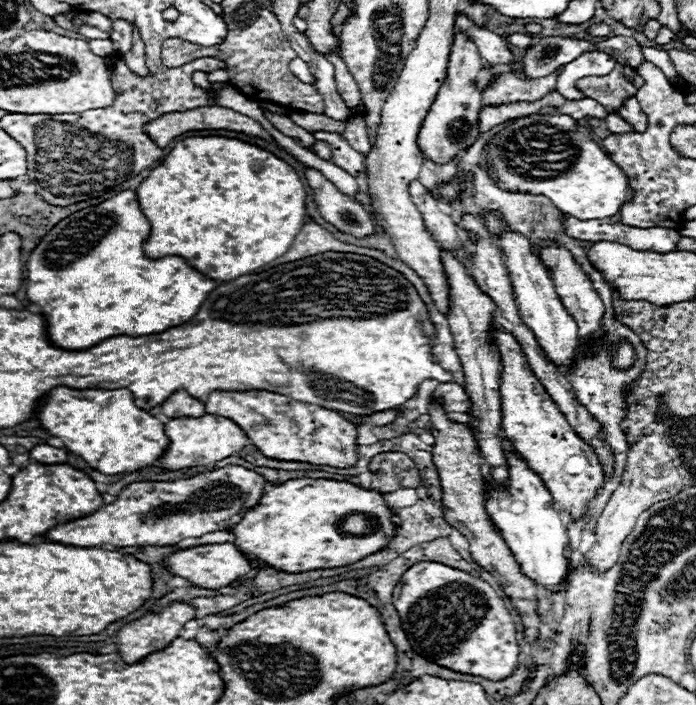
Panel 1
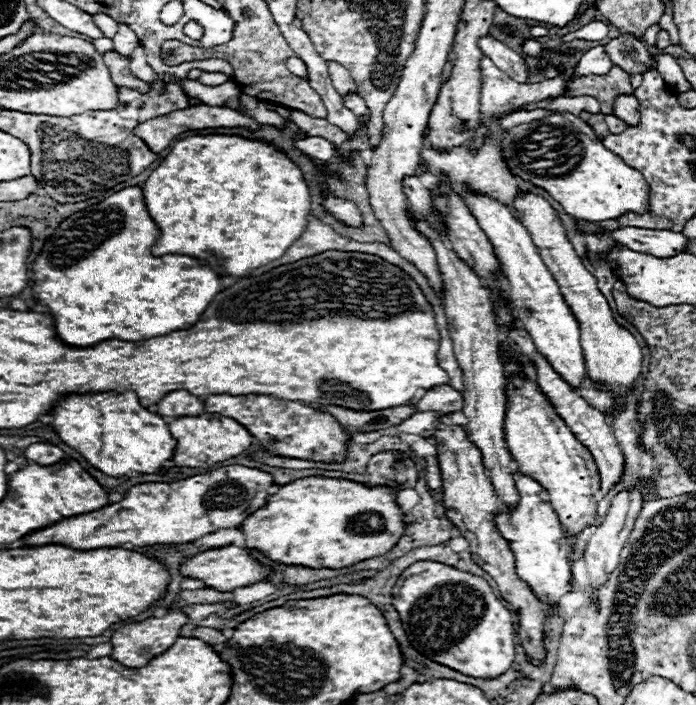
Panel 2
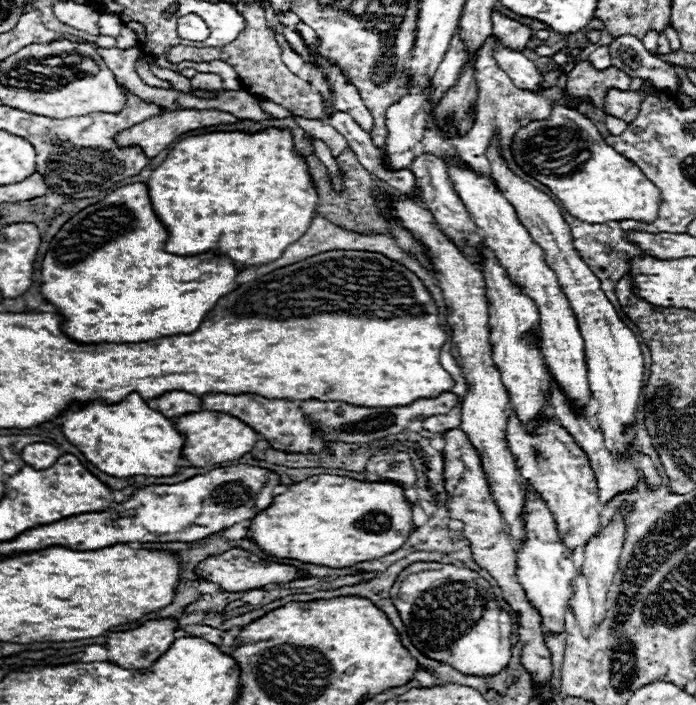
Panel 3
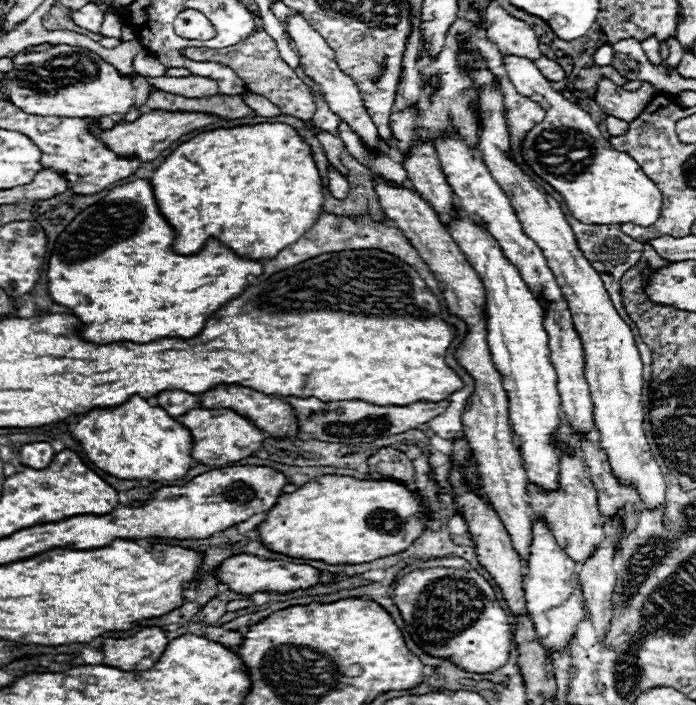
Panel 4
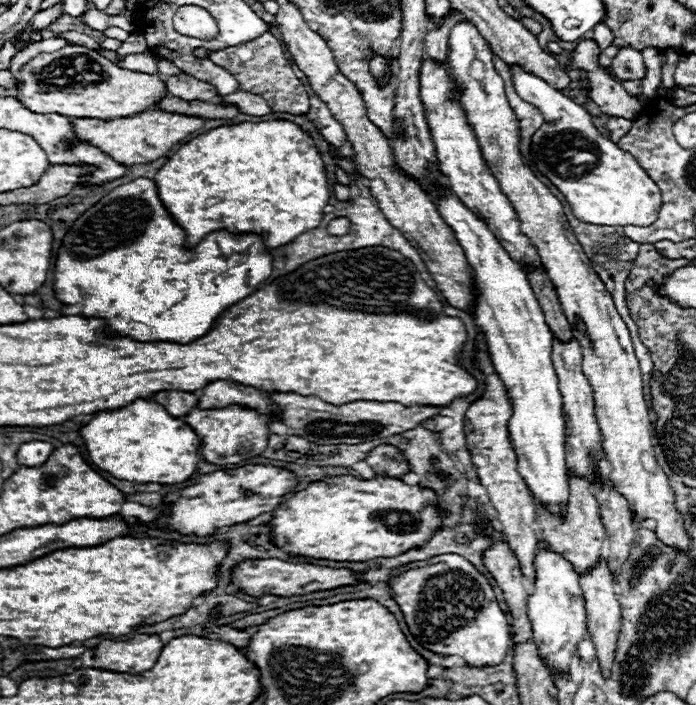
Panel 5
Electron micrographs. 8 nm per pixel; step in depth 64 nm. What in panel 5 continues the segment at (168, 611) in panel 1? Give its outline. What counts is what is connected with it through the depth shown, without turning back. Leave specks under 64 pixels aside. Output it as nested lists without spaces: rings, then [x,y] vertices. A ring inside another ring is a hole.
[[[140,634],[126,642],[104,640],[100,642],[94,652],[94,668],[98,670],[112,670],[112,672],[128,672],[138,674],[150,670],[162,650],[162,642],[158,636]]]

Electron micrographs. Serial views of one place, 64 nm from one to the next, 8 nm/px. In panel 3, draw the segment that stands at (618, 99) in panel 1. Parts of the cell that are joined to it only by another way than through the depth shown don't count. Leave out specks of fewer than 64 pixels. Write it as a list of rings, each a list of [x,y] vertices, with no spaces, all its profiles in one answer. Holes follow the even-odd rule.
[[[580,62],[568,76],[568,82],[566,82],[566,92],[570,96],[588,96],[592,98],[592,102],[602,108],[604,104],[604,94],[610,90],[610,88],[620,88],[620,90],[628,90],[630,86],[630,78],[610,66],[606,70],[594,70],[590,66],[590,62]]]

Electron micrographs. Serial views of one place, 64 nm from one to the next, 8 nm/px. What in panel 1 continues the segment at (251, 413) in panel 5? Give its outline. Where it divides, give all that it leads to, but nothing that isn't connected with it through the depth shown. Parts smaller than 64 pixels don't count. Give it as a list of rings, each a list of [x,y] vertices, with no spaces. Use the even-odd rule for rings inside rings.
[[[204,414],[200,418],[174,418],[166,424],[166,434],[170,438],[170,448],[160,462],[168,470],[214,464],[232,456],[234,452],[240,452],[248,442],[246,432],[240,430],[236,422],[230,418],[220,418],[218,414]]]

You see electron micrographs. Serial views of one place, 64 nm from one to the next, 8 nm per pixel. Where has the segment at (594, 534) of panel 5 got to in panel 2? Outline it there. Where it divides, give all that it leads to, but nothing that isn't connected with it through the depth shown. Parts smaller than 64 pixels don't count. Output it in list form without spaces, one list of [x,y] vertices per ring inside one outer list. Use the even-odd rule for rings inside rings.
[[[532,380],[506,384],[508,410],[504,420],[504,438],[516,462],[518,472],[536,480],[550,496],[550,504],[560,518],[564,534],[572,540],[584,528],[594,526],[600,498],[600,476],[592,454],[584,448],[564,420],[554,412],[540,388]]]

